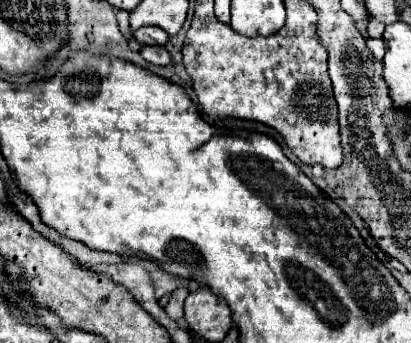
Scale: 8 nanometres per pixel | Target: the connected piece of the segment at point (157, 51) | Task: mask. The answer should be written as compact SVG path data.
M144 46L140 50L140 56L144 60L148 60L150 64L156 64L156 66L168 66L170 64L170 54L166 52L164 46Z

